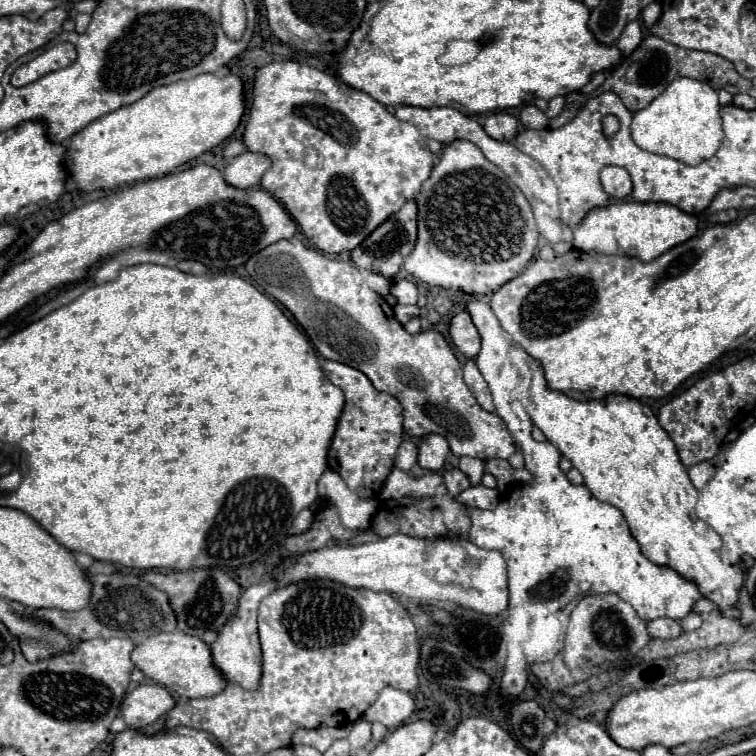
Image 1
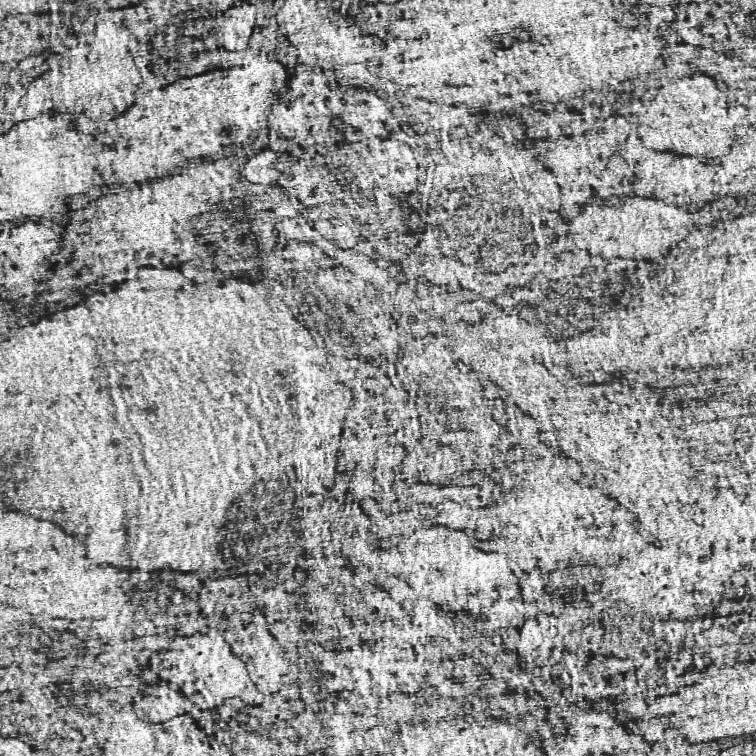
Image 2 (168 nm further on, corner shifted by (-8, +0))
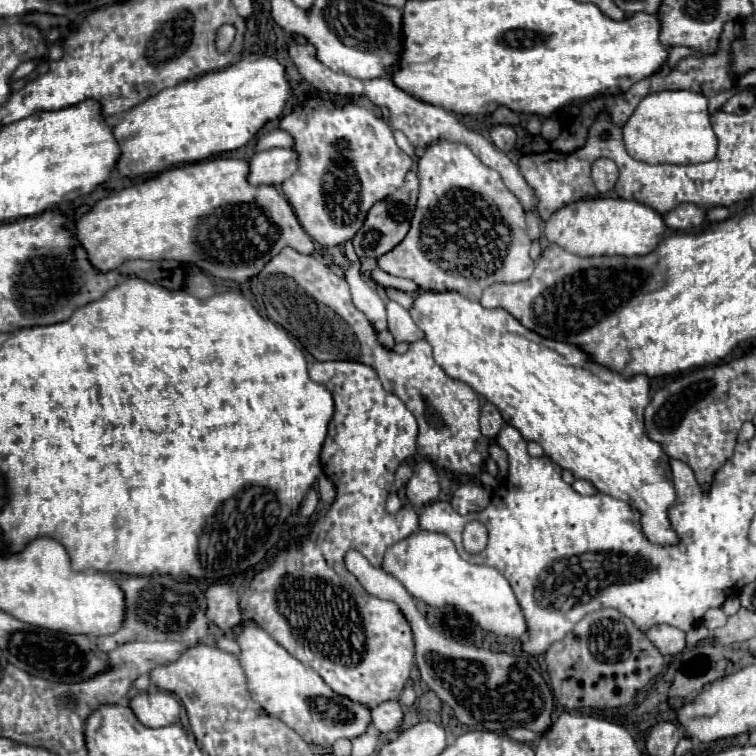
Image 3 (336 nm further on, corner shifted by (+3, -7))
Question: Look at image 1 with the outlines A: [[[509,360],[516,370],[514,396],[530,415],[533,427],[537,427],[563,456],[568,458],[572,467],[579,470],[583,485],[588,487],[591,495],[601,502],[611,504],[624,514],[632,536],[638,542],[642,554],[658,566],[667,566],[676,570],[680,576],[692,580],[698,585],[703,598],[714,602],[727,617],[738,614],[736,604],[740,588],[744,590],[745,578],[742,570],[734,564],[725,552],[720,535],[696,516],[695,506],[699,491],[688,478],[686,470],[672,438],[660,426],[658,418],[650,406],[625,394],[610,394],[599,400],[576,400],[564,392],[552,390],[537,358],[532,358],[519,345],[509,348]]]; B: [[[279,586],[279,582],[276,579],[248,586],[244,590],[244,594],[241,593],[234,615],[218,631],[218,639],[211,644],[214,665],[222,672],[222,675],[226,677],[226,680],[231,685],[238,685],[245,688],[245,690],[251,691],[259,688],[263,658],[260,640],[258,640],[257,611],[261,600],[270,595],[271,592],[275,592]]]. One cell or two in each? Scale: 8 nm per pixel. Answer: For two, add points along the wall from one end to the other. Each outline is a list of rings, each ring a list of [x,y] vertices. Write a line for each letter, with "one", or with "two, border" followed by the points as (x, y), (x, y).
A: one
B: one

